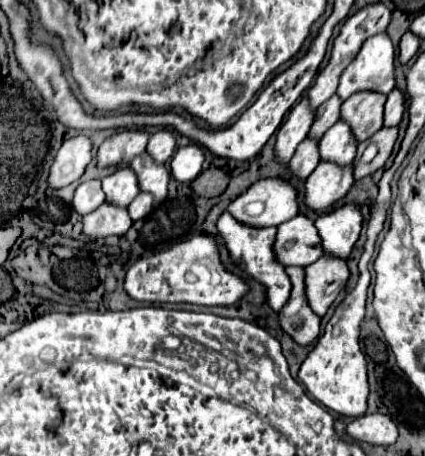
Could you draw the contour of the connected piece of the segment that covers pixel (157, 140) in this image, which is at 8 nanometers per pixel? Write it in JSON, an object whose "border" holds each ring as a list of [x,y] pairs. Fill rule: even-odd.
{"border":[[[155,132],[149,138],[147,144],[147,154],[157,162],[157,164],[167,164],[173,156],[175,150],[175,136],[171,132]]]}

